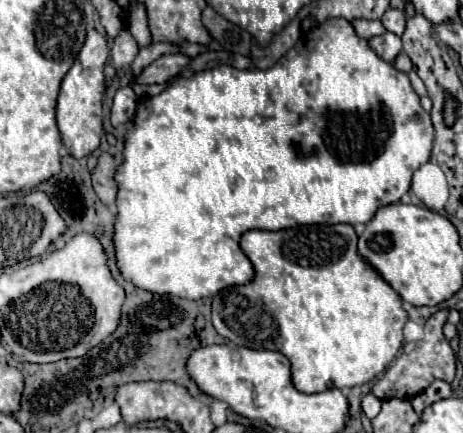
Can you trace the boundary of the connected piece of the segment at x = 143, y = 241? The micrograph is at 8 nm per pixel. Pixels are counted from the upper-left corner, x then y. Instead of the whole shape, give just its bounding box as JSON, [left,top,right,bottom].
[115,19,433,299]

